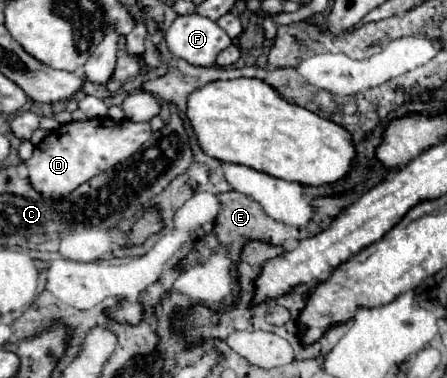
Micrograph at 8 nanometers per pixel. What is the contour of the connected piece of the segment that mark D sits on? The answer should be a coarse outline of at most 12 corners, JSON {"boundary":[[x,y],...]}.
{"boundary":[[104,117],[50,131],[26,161],[46,197],[128,159],[148,123]]}

